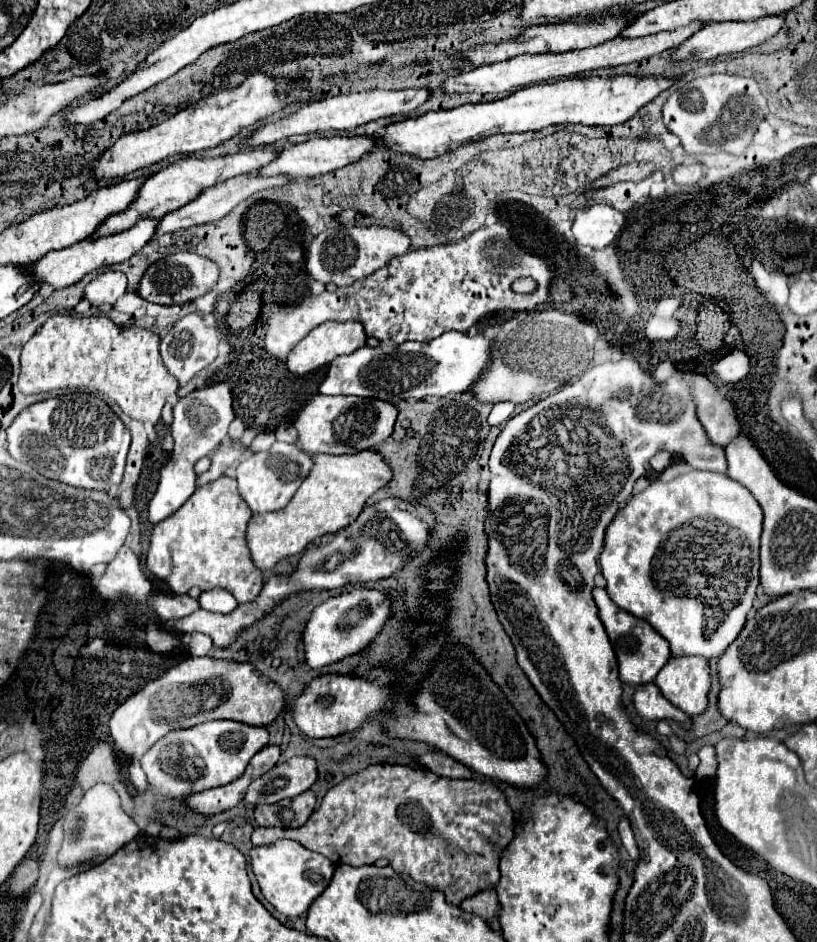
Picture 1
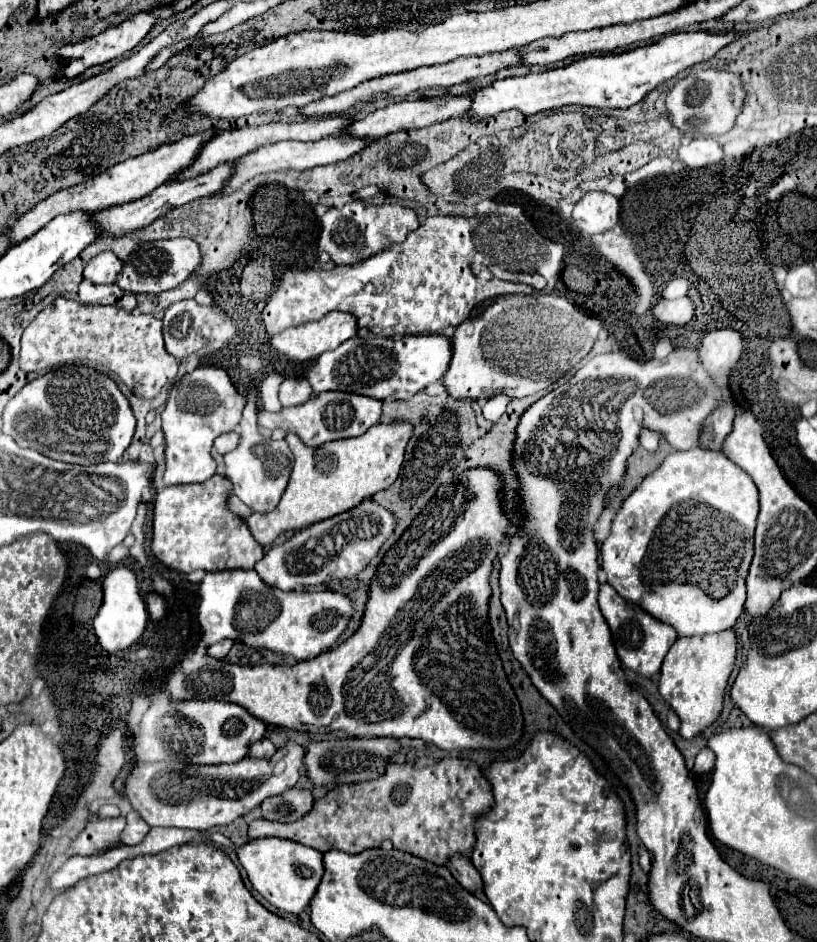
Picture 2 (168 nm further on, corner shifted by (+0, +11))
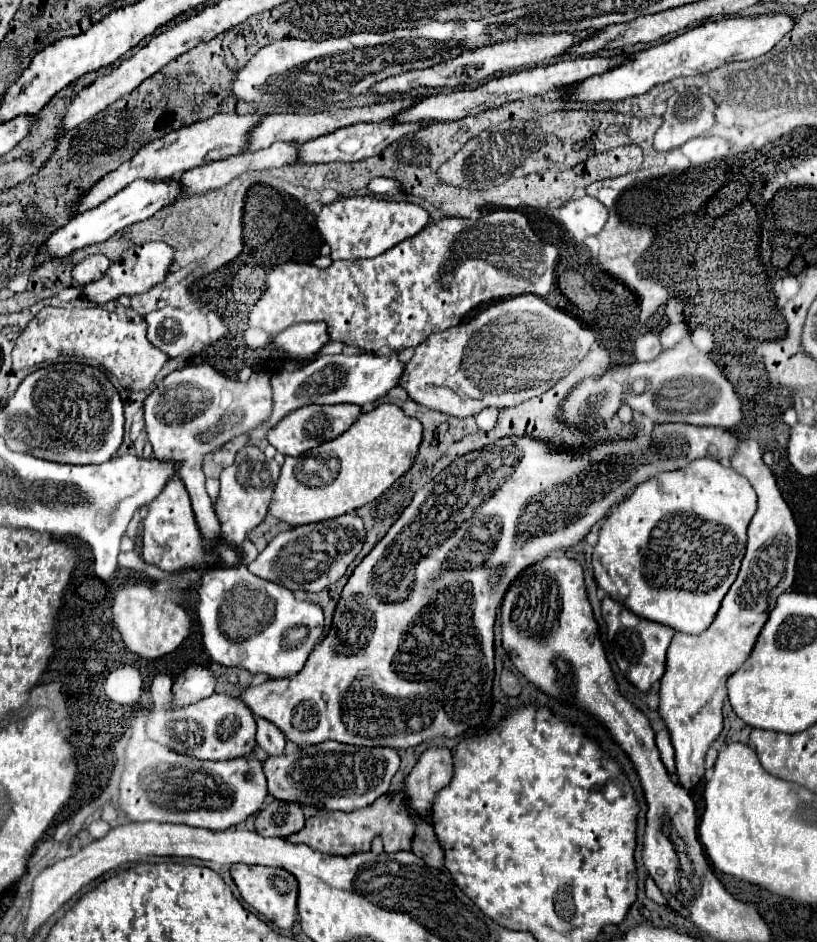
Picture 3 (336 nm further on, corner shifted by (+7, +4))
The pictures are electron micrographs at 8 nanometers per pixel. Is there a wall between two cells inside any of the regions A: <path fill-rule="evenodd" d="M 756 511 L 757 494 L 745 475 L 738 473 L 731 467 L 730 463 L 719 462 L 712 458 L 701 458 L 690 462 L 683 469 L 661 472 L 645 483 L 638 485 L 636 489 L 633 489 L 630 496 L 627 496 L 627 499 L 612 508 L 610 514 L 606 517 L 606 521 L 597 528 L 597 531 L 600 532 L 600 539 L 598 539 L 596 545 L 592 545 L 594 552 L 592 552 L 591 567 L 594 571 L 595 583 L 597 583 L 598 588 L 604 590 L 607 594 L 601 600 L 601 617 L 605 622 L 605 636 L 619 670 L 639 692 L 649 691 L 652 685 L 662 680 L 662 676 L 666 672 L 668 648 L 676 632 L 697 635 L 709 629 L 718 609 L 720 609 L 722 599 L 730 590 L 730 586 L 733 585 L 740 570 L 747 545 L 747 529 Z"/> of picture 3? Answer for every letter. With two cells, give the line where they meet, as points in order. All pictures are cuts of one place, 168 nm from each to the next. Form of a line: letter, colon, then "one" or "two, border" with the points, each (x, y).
A: two, border (607, 596), (638, 616), (665, 624), (676, 631)

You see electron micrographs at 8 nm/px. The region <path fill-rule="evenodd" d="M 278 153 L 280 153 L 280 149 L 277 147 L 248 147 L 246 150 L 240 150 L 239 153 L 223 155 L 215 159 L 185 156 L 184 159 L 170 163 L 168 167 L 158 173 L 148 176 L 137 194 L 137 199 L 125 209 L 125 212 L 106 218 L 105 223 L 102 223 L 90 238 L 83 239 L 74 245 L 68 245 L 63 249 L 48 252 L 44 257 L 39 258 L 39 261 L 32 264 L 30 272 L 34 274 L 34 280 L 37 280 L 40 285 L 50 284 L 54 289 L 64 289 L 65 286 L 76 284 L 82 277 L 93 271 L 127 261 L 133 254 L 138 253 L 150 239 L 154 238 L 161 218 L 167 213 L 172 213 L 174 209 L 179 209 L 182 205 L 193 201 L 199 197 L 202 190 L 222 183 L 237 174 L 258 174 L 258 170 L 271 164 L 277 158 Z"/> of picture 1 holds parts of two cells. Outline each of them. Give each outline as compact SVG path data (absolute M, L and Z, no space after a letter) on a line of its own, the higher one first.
M262 146L262 148L250 148L240 150L239 153L231 155L223 155L217 158L202 158L185 156L185 158L170 163L168 167L163 168L155 174L148 176L145 184L137 194L137 199L130 207L125 209L125 212L116 213L115 216L106 218L105 223L102 223L95 230L90 238L101 237L106 234L121 233L126 231L140 219L147 217L163 218L167 213L172 213L174 209L179 209L182 205L186 205L199 197L202 190L207 189L212 185L217 185L230 177L235 177L237 174L254 173L258 174L258 170L263 166L271 164L277 158L280 149L272 146Z
M147 217L140 219L135 225L121 233L86 238L63 249L52 250L32 264L30 272L34 274L34 280L37 280L40 285L50 284L54 289L64 289L65 286L76 284L82 277L93 271L127 261L133 254L138 253L150 239L154 238L155 230L160 222L161 218Z

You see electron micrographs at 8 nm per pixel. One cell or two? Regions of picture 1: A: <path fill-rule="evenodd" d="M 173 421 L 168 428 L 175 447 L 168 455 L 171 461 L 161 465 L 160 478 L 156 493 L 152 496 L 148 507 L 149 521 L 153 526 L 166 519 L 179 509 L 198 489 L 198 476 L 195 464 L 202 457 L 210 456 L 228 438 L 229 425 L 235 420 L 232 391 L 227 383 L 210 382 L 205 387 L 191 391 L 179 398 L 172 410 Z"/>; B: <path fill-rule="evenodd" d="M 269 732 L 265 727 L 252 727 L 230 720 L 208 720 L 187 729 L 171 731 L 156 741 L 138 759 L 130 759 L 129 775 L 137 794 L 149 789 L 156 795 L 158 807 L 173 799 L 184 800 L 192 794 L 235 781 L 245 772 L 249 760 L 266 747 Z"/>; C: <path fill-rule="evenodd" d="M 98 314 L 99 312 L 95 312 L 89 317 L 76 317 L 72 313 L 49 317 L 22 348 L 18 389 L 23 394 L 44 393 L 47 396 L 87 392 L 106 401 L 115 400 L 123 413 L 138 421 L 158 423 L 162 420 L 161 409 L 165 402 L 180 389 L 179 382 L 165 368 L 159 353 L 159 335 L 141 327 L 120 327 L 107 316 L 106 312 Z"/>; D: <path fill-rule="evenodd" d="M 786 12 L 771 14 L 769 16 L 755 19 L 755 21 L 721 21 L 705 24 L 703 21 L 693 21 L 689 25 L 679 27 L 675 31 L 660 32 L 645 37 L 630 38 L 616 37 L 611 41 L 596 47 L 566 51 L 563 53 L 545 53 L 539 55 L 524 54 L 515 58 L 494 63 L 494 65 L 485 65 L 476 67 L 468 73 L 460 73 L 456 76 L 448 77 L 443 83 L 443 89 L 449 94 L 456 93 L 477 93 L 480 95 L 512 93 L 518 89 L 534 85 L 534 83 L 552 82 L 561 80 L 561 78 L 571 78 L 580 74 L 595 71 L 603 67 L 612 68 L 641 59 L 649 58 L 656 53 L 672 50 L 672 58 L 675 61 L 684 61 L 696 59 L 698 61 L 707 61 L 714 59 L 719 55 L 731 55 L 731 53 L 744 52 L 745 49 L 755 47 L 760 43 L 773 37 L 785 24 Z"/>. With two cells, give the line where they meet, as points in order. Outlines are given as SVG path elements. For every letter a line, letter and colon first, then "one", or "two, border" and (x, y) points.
A: one
B: two, border (138, 760), (144, 774), (150, 788)
C: one
D: two, border (705, 24), (688, 37), (672, 50)

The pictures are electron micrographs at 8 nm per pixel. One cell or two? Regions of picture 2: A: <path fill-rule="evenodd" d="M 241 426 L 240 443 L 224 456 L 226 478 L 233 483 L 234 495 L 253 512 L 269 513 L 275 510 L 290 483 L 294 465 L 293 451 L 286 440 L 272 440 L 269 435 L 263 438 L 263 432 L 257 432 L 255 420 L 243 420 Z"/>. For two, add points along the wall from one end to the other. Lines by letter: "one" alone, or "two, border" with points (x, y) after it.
A: one

